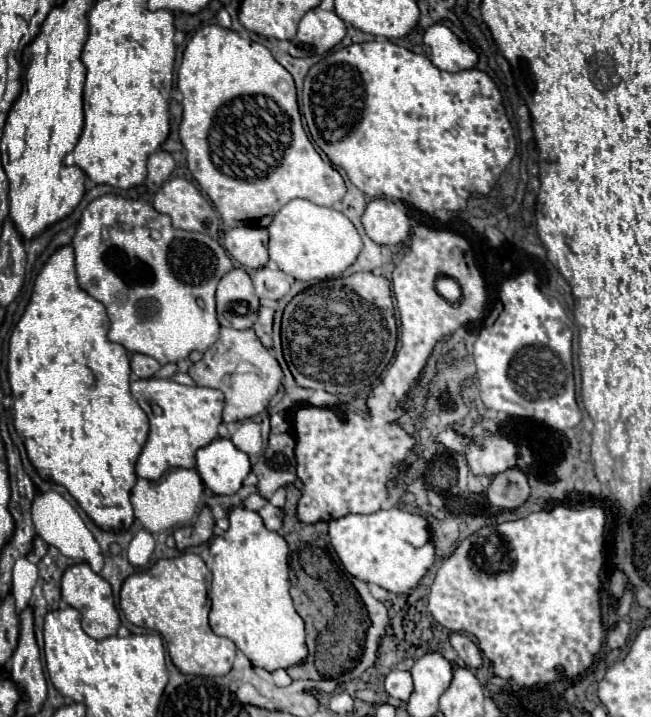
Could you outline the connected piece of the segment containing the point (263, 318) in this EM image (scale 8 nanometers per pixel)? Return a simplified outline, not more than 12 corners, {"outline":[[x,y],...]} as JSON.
{"outline":[[262,307],[254,331],[264,347],[272,345],[274,309]]}

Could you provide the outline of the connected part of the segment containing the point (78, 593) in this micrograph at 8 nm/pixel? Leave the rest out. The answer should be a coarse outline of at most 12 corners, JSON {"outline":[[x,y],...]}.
{"outline":[[88,563],[66,569],[62,599],[92,639],[116,635],[112,589]]}

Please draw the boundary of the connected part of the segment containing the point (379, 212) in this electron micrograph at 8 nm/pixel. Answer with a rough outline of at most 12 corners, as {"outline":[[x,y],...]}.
{"outline":[[372,199],[362,215],[366,235],[398,245],[410,233],[406,213]]}

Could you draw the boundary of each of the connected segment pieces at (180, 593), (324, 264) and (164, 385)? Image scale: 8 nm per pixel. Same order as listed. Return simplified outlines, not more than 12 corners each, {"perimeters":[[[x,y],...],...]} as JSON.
{"perimeters":[[[194,553],[130,575],[120,609],[158,631],[180,673],[232,669],[208,625],[208,567]],[[306,199],[268,225],[290,279],[332,279],[362,251],[348,217]],[[150,377],[132,395],[150,419],[136,475],[192,469],[218,437],[224,395]]]}

